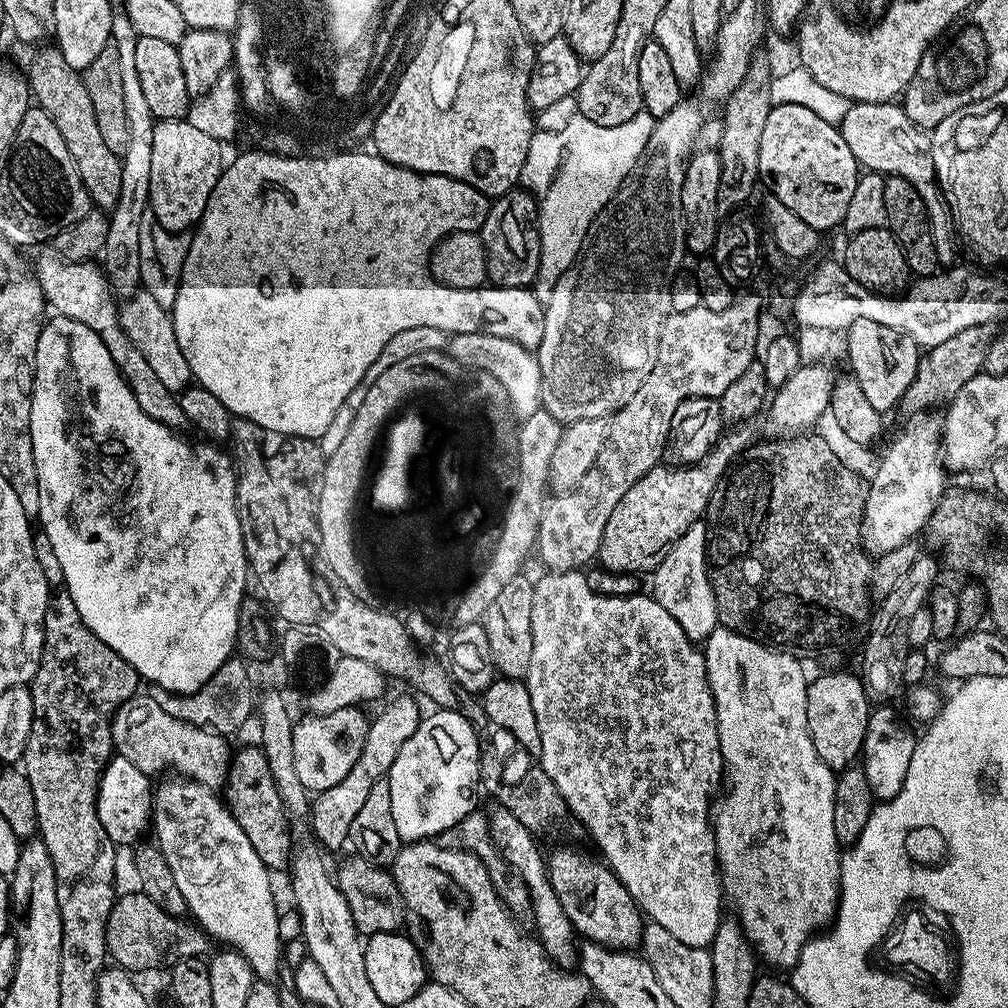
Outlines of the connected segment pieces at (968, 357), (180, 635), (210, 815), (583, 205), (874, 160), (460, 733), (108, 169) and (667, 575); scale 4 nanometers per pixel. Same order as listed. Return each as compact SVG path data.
M989 324L982 326L970 326L969 329L962 330L961 333L954 334L951 338L946 338L941 345L927 349L920 357L918 370L915 371L914 381L903 394L899 402L899 409L904 410L905 415L912 415L915 412L923 412L931 409L936 402L945 403L956 396L958 390L970 380L979 375L985 362L985 352L989 348L989 343L994 335L993 327Z
M53 315L43 325L37 344L36 377L33 380L33 401L30 411L30 436L33 438L34 462L38 466L38 498L40 499L39 527L54 546L55 556L62 565L64 585L72 605L78 610L82 622L110 650L114 650L149 685L156 685L175 693L190 695L196 692L225 662L236 648L236 631L240 607L246 598L244 587L250 584L250 569L244 552L243 526L238 511L236 489L230 483L223 484L212 468L207 468L196 457L196 452L183 440L183 435L152 420L150 414L138 406L138 398L132 387L115 365L94 330L82 322L60 315Z
M172 778L164 785L157 787L154 792L154 799L152 801L151 821L154 823L154 832L156 828L155 843L160 848L162 854L165 855L166 862L170 864L170 869L174 872L174 879L178 882L178 887L182 890L182 895L188 904L187 911L190 913L191 919L199 924L213 941L221 940L221 945L227 946L229 949L241 952L247 958L252 967L253 973L257 977L261 976L261 981L268 982L272 977L272 954L279 955L282 950L282 937L280 938L280 916L276 913L276 896L272 893L272 880L268 877L270 873L269 865L262 862L262 858L258 858L258 854L254 854L254 846L250 846L250 838L246 838L246 834L242 830L242 826L238 826L238 822L232 816L231 811L226 807L225 801L220 800L213 789L199 784L196 780L185 778Z
M643 110L634 114L630 122L622 122L622 126L598 126L578 114L570 122L570 126L557 132L533 131L530 150L522 166L520 184L538 201L541 252L540 268L534 283L537 293L551 292L558 278L562 278L564 271L575 262L580 248L584 245L588 227L594 222L596 215L608 205L608 200L620 188L620 183L636 167L652 133L653 123L654 117Z
M853 103L846 110L845 117L838 125L846 146L854 154L857 165L869 172L882 172L888 176L901 176L918 190L928 216L928 229L932 241L937 246L952 244L958 240L956 221L952 218L952 208L936 179L936 167L932 157L932 142L929 133L918 127L905 114L899 103L858 104Z
M432 710L421 719L414 734L398 750L386 777L390 782L390 810L401 841L435 838L477 807L480 746L476 727L461 712Z
M55 46L41 47L30 62L26 79L29 91L35 103L50 114L62 138L66 139L66 146L75 166L78 167L82 186L86 186L89 201L97 209L111 210L118 202L121 193L122 168L121 157L116 156L112 150L107 149L102 134L99 133L98 122L91 103L90 94L87 93L81 73L70 66L59 48Z
M698 519L692 523L690 530L686 530L686 534L682 534L682 538L678 538L678 542L674 542L664 561L650 576L652 599L657 600L662 610L666 610L679 622L688 639L693 642L707 640L718 627L720 618L708 569L708 525L703 519Z

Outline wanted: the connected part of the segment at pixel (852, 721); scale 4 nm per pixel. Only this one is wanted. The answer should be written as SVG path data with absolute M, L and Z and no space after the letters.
M828 672L813 679L806 694L806 722L810 730L810 742L818 750L818 758L839 774L853 767L863 753L870 701L863 679L852 672Z

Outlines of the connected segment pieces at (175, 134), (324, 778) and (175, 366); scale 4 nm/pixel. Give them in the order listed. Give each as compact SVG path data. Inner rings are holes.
M187 118L183 120L157 120L150 150L150 194L149 209L155 216L155 223L168 234L184 234L187 228L195 229L204 216L210 202L210 194L218 186L218 178L226 167L224 156L220 153L221 141L202 134L195 126L190 126Z
M330 713L328 716L305 715L305 720L297 719L292 726L294 738L294 770L298 770L298 778L302 786L310 794L319 794L330 790L330 786L338 786L358 762L362 754L365 725L356 724L353 728L344 725L341 713Z
M139 290L125 299L119 305L119 311L122 330L130 342L142 352L146 362L150 362L150 370L154 370L158 382L162 382L166 390L182 393L193 383L192 371L186 358L182 358L182 349L178 346L178 338L174 334L171 311L160 306L151 293L145 290Z

